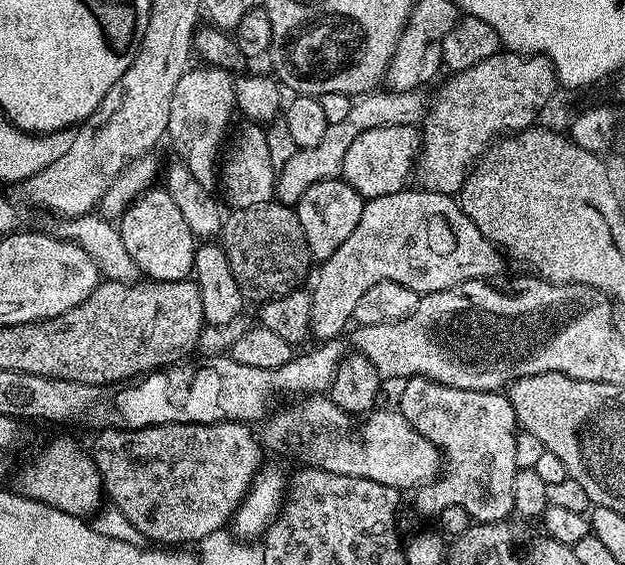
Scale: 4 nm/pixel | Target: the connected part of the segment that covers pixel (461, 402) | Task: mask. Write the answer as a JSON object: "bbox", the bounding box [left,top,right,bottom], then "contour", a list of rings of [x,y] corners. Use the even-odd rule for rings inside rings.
{"bbox":[397,376,520,524],"contour":[[[412,376],[405,386],[405,394],[401,394],[397,401],[397,410],[418,432],[425,434],[429,442],[438,446],[445,461],[445,471],[442,475],[414,493],[415,508],[421,515],[435,518],[438,517],[440,509],[460,504],[468,511],[472,521],[497,524],[506,521],[506,516],[515,512],[513,478],[517,478],[520,469],[517,466],[515,441],[517,425],[513,406],[502,391],[461,390],[424,376]]]}

